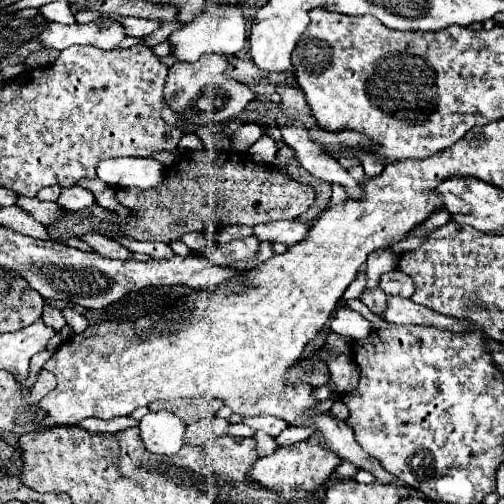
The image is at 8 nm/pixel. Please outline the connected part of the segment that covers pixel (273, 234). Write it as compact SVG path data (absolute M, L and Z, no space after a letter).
M277 222L277 224L259 224L253 228L255 236L263 242L281 242L285 246L305 240L305 234L311 230L311 222Z

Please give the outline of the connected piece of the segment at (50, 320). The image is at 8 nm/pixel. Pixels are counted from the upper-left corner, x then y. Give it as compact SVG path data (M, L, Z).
M45 302L45 306L43 306L43 322L45 322L47 326L51 326L53 330L57 330L57 332L65 326L63 312L57 310L57 308L53 308L49 302Z

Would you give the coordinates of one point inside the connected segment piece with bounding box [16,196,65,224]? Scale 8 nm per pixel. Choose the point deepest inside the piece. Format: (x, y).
(43, 212)

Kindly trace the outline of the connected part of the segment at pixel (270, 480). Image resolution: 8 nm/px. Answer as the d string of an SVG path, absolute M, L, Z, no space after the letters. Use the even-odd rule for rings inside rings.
M313 436L311 440L283 446L275 454L259 458L249 472L249 480L277 492L287 502L305 502L305 498L309 498L309 494L315 490L315 486L323 482L331 472L335 472L339 464L341 464L339 456L335 456L335 452L321 446L321 440Z

